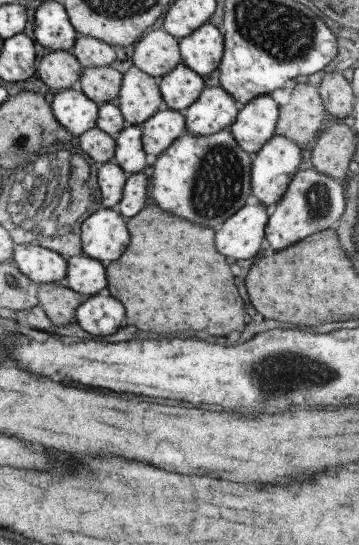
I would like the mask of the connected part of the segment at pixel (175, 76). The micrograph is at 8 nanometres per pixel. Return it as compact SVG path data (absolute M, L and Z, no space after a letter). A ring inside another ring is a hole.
M183 62L158 79L164 106L183 111L194 104L205 89L204 80Z

